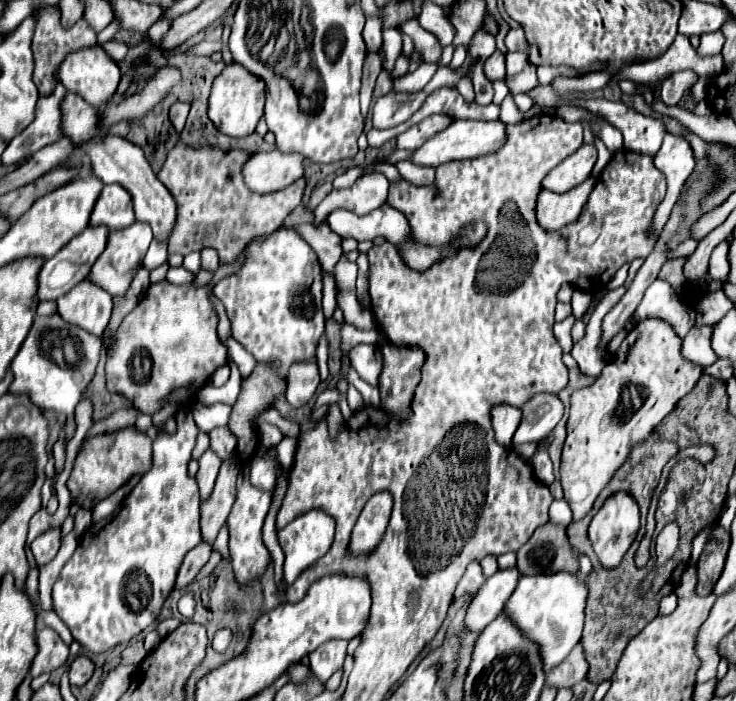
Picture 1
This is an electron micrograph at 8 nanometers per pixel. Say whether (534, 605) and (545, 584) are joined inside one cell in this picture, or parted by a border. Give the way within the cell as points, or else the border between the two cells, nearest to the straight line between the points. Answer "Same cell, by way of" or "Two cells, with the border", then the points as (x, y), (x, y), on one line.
Same cell, by way of (535, 595)

